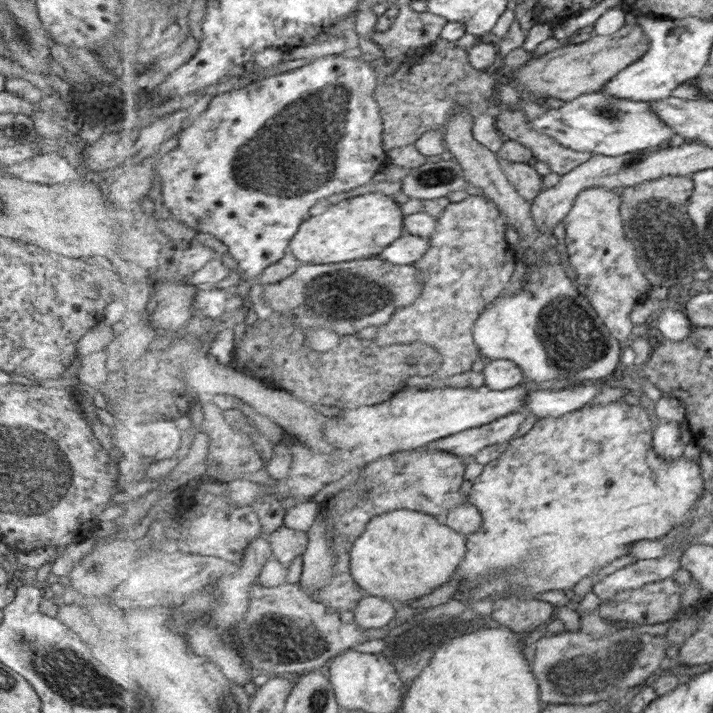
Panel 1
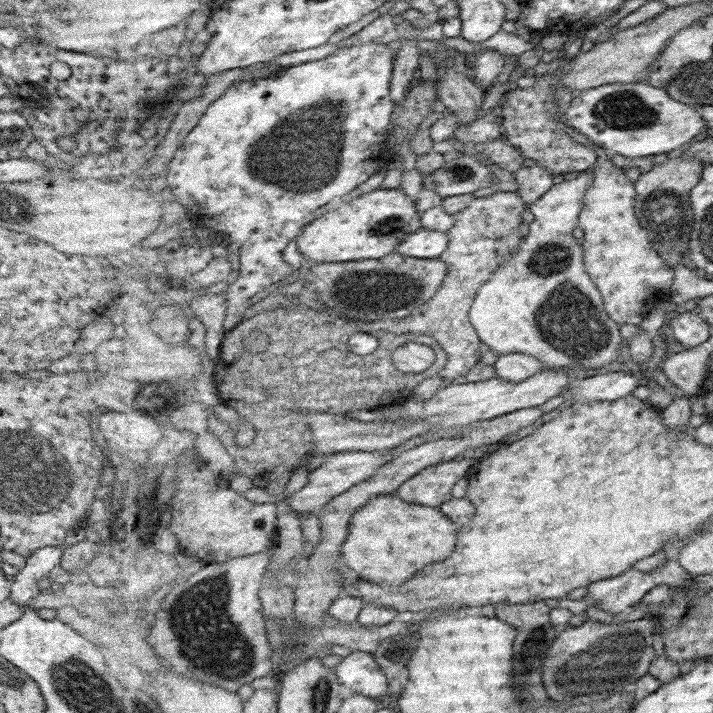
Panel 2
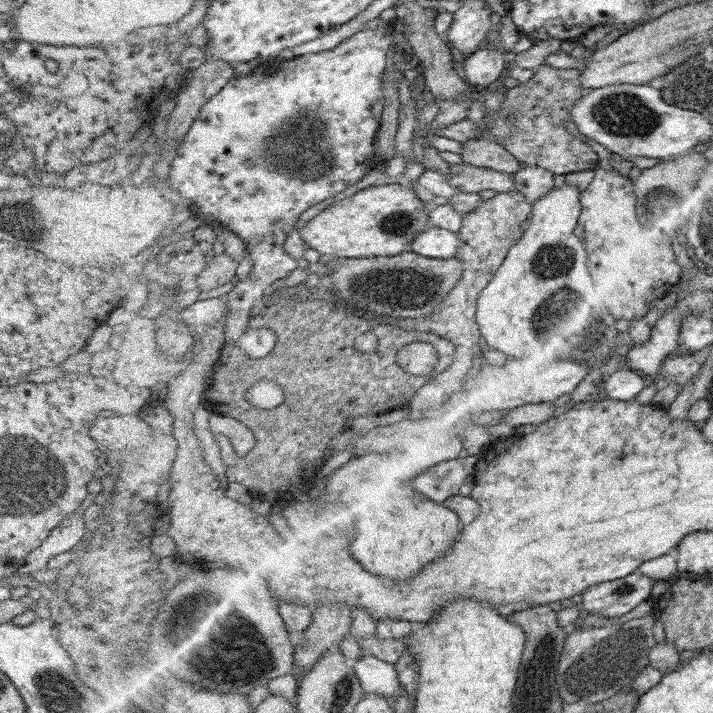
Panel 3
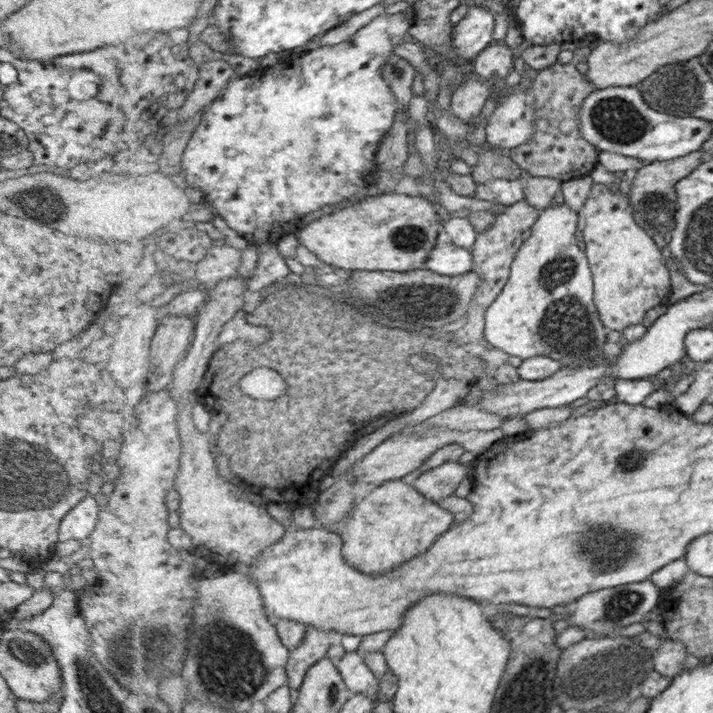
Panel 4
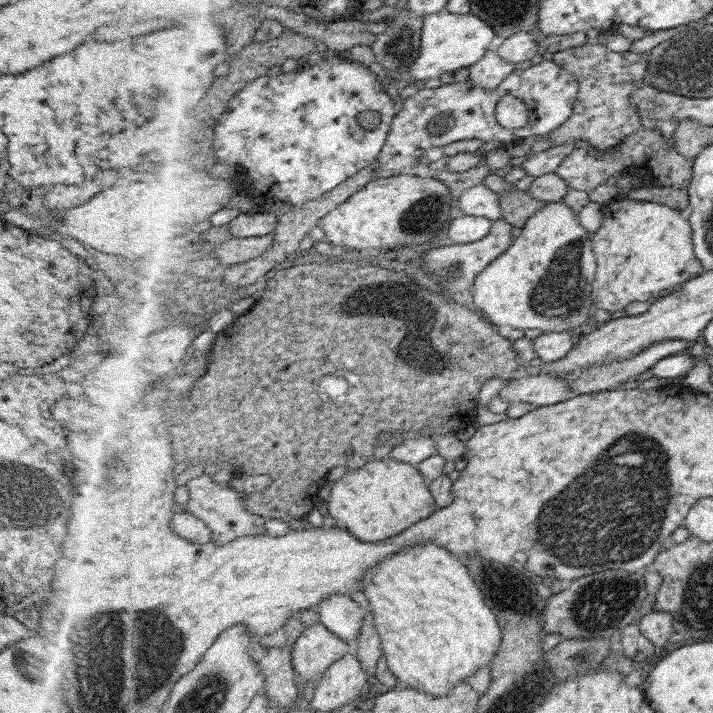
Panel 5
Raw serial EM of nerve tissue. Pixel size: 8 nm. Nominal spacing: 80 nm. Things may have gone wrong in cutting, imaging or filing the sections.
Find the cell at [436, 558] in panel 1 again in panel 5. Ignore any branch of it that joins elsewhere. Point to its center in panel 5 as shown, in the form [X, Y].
[386, 497]

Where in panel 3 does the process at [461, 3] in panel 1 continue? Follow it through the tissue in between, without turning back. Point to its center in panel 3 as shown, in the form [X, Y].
[472, 22]

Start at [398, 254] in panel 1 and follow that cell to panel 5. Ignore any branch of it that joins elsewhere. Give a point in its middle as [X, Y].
[466, 229]

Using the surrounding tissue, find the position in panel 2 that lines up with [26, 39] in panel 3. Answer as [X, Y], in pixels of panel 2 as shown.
[33, 43]

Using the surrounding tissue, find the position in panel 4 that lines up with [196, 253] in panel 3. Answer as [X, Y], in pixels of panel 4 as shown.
[195, 244]

